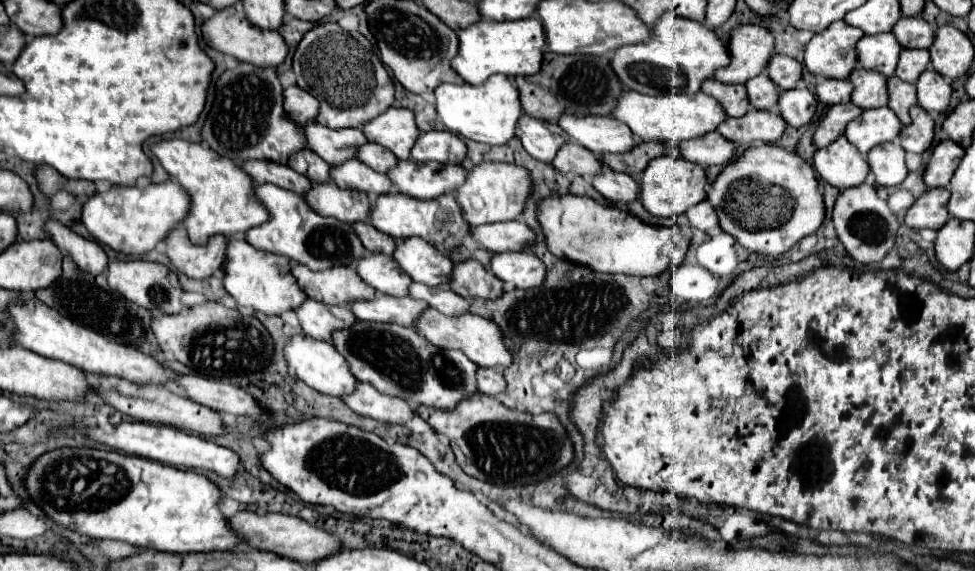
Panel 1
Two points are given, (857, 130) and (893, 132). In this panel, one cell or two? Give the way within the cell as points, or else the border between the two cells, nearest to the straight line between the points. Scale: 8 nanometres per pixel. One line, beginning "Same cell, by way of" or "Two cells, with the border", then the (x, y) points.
Same cell, by way of (871, 128)

